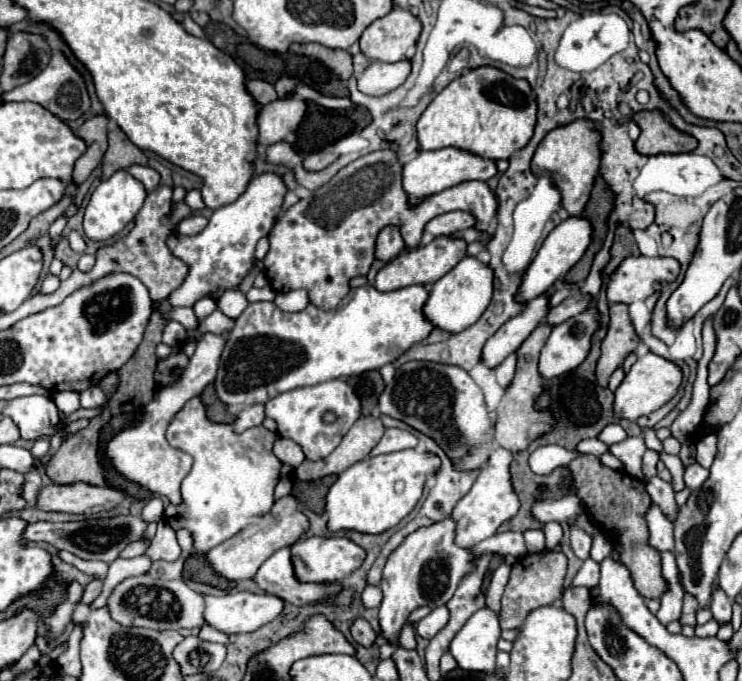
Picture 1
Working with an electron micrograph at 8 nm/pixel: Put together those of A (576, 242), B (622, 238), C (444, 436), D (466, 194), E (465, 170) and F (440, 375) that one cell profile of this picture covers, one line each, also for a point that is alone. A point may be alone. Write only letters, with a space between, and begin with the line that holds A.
A
B
C F
D
E

